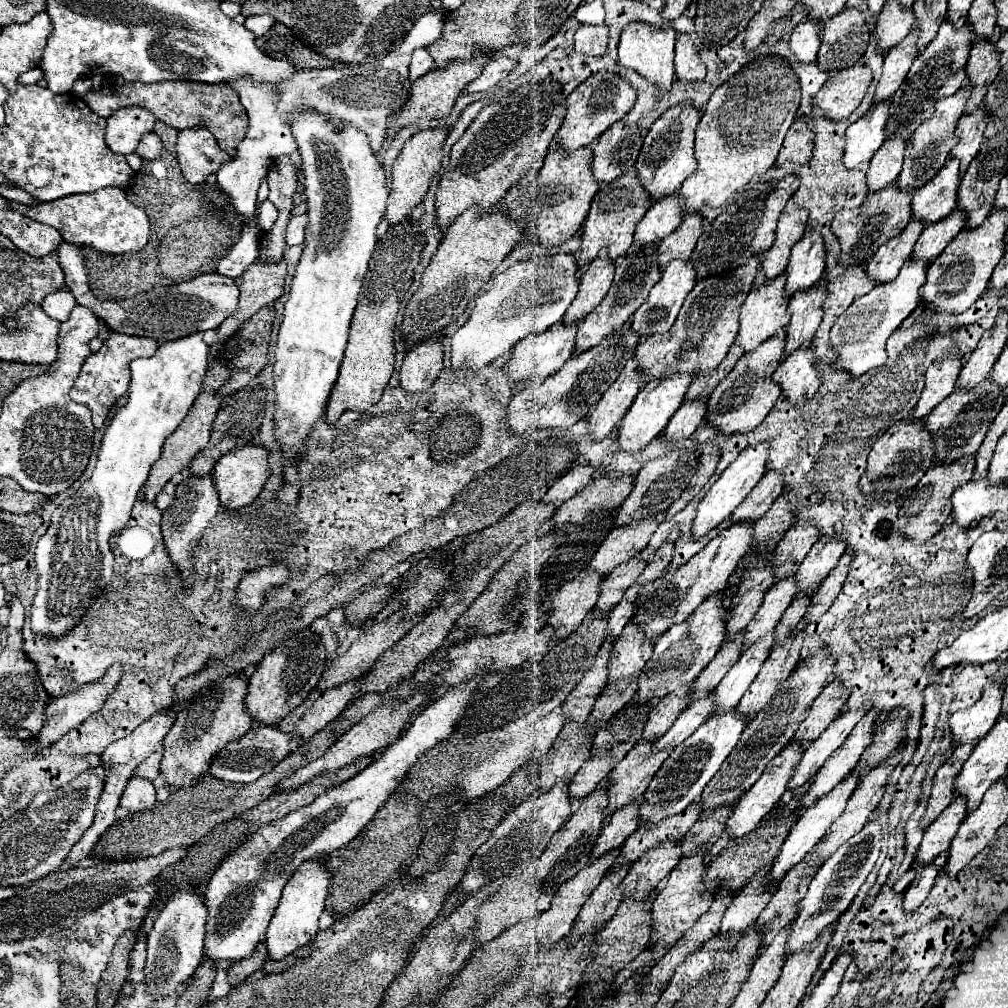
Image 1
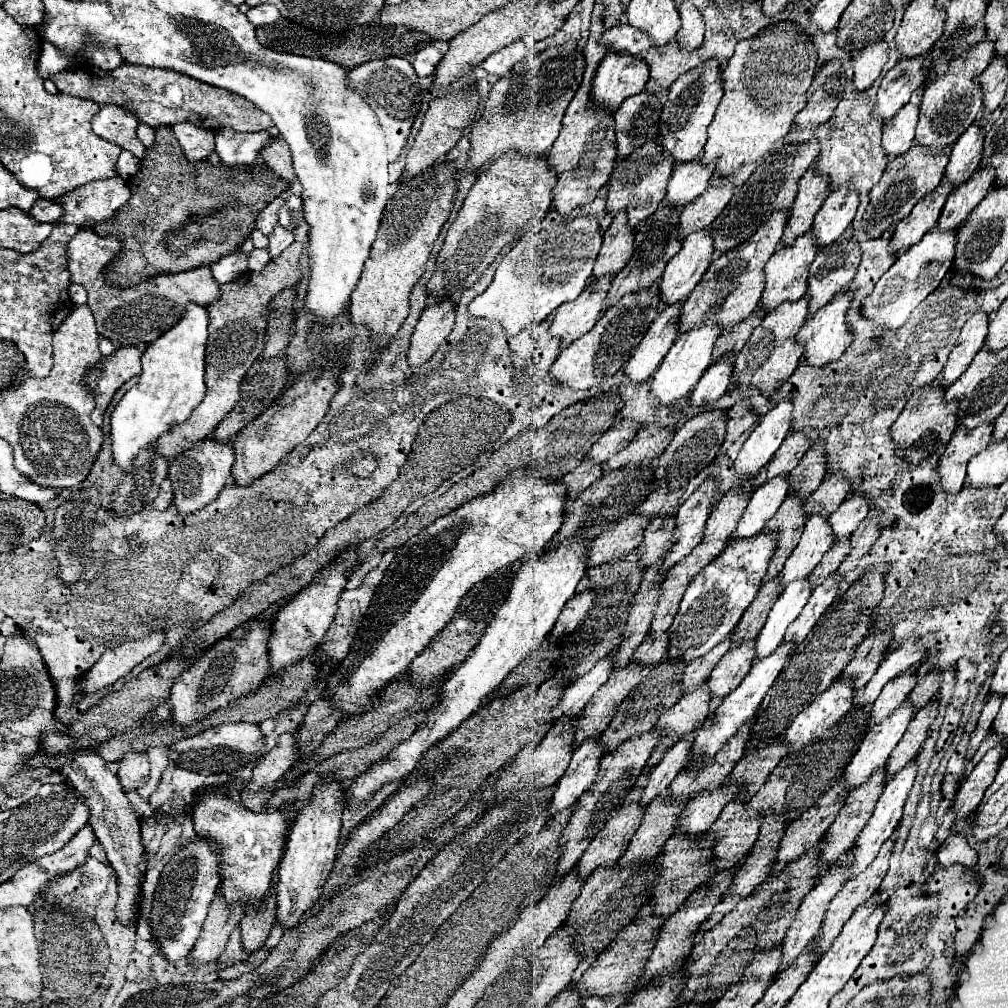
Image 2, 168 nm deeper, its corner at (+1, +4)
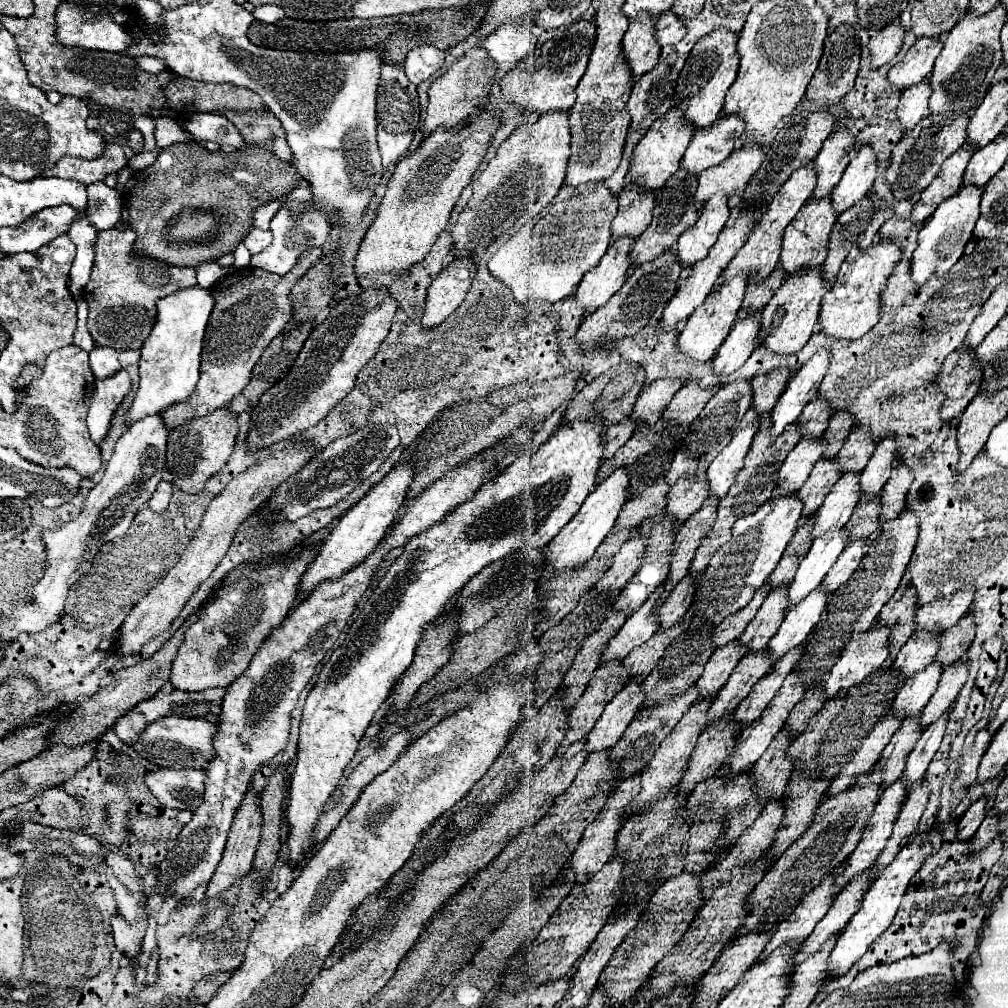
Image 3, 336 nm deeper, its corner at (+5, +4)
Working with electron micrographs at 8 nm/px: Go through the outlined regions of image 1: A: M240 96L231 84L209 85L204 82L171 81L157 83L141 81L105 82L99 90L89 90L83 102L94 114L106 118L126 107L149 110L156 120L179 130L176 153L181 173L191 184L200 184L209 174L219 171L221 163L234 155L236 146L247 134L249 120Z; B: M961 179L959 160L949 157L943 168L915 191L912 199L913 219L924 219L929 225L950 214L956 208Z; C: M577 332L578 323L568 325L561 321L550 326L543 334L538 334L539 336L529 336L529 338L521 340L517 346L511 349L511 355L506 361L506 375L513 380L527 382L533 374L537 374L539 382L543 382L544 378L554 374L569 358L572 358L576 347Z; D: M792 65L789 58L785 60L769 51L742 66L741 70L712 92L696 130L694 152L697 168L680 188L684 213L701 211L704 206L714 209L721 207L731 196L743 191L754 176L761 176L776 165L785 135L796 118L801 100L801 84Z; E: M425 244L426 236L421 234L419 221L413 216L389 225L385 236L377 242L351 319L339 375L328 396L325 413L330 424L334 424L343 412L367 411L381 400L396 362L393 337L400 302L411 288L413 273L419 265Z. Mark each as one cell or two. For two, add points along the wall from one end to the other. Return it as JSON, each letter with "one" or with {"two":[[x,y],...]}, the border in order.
{"A":{"two":[[180,131],[186,127],[203,125],[230,156]]},"B":"one","C":"one","D":"one","E":"one"}

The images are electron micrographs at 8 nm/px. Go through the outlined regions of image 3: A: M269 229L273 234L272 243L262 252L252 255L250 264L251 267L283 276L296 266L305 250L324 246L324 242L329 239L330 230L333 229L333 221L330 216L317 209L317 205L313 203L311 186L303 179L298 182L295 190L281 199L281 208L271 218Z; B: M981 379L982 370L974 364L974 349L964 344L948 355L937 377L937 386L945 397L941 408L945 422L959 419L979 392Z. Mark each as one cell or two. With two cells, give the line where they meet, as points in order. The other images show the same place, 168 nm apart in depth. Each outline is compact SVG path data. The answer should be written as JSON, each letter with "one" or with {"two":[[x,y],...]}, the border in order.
{"A":"one","B":"one"}

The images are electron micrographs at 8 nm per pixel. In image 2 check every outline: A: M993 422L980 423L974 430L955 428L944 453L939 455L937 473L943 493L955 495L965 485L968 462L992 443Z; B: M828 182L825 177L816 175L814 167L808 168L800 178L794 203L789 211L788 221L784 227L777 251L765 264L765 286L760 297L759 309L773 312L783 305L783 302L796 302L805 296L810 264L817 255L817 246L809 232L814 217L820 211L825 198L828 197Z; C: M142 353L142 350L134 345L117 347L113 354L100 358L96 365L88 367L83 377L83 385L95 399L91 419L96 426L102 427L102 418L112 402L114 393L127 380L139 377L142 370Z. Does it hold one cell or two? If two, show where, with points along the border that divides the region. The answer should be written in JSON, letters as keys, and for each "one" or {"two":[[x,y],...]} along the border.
{"A":"one","B":{"two":[[808,231],[790,245],[779,246]]},"C":"one"}

